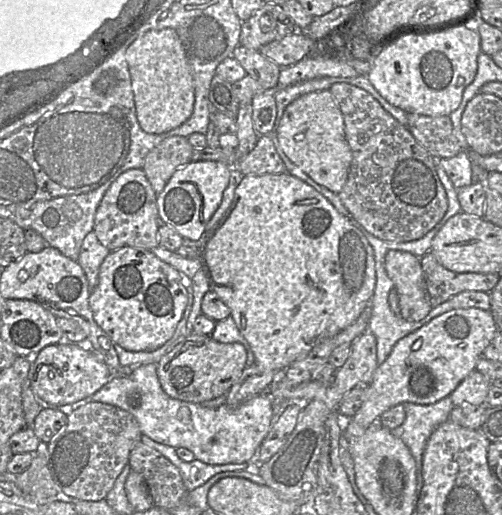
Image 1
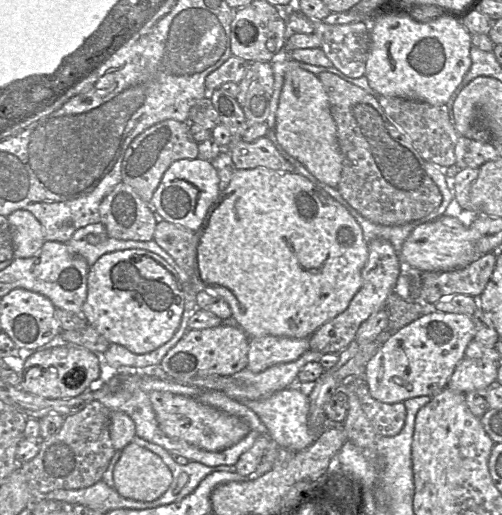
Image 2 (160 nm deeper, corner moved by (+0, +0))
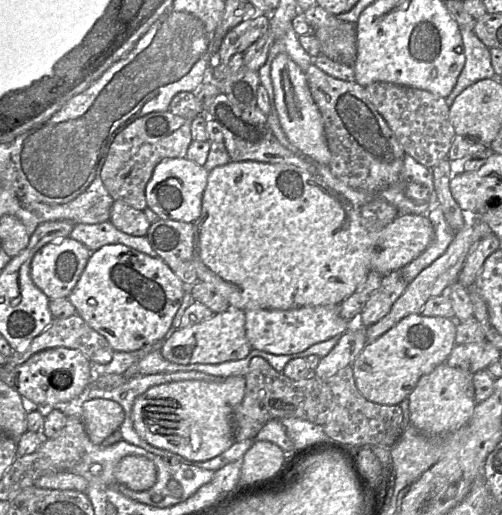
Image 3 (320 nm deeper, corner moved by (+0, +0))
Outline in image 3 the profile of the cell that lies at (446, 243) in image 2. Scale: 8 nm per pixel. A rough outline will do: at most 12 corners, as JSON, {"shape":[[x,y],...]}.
{"shape":[[230,161],[193,223],[230,307],[338,306],[434,238],[294,165]]}

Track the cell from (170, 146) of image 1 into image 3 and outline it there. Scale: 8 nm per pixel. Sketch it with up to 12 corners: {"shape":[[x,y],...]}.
{"shape":[[170,111],[136,119],[114,137],[101,180],[143,211],[165,159],[185,158],[191,119]]}

